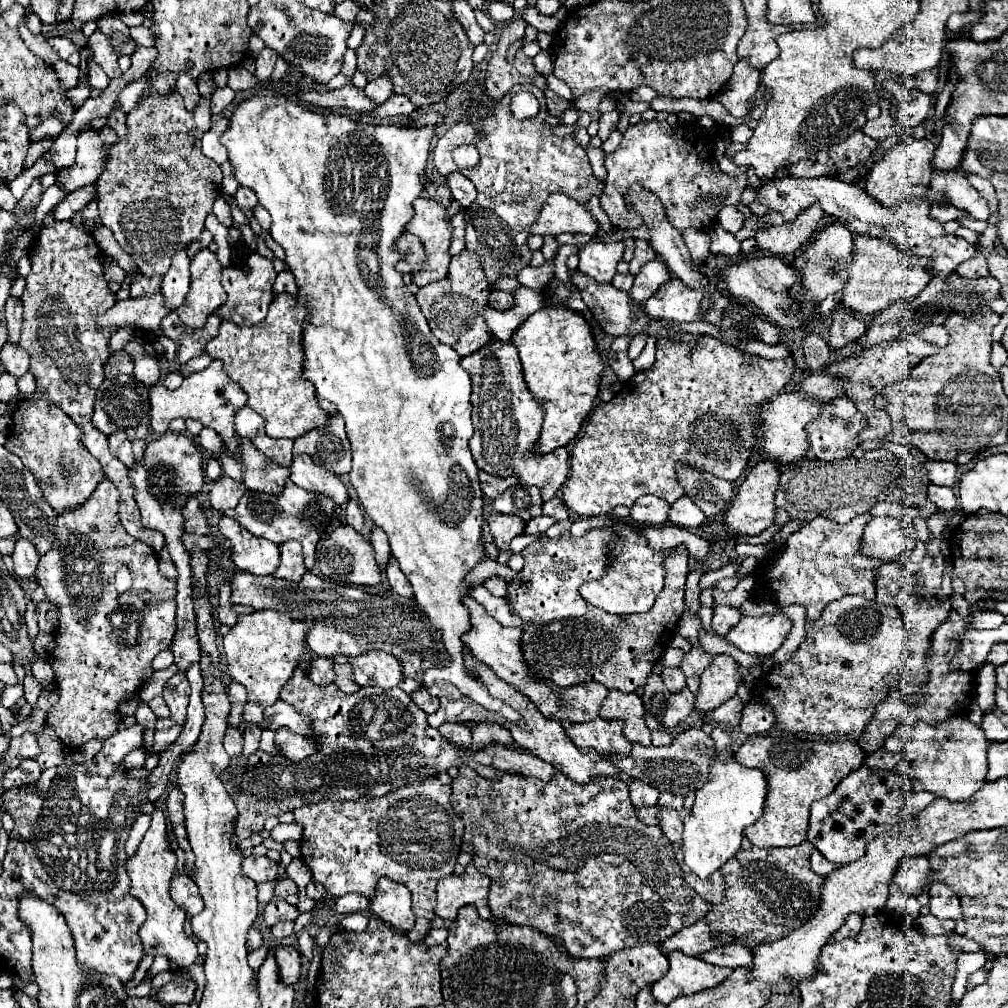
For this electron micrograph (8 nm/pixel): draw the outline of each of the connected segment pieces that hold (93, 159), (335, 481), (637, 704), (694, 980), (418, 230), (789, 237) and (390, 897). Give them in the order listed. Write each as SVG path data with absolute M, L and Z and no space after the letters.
M84 129L78 133L78 155L72 167L64 167L56 175L56 183L64 193L72 193L84 185L96 183L106 167L106 159L100 157L100 131Z
M300 455L292 461L290 465L290 481L296 483L298 487L328 497L334 501L334 505L344 505L348 501L348 489L346 485L336 477L330 475L330 471L322 471L322 467L318 467L310 455Z
M610 689L600 707L600 715L608 719L620 719L624 723L624 735L632 743L642 743L646 747L662 747L672 743L672 735L666 729L652 731L646 727L642 699L636 693Z
M670 951L668 961L668 973L652 987L654 999L662 1005L668 1005L676 997L694 995L698 991L716 987L732 973L730 967L716 967L700 957L684 955L682 951Z
M418 197L414 201L414 217L406 225L406 233L416 235L426 251L426 267L412 273L418 287L446 277L450 265L450 225L448 211L434 199Z
M814 203L806 209L802 209L796 221L782 223L782 225L770 225L766 229L760 229L756 233L758 247L762 251L780 253L780 255L798 251L814 235L816 225L822 215L824 215L822 207L818 203Z
M388 877L378 881L376 895L370 899L370 909L390 927L410 931L414 927L414 913L410 905L410 891Z

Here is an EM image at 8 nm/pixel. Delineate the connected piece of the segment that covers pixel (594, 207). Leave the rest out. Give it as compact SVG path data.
M593 195L587 203L587 208L598 221L603 230L609 232L612 230L613 225L611 224L607 215L601 209L599 197L600 195Z

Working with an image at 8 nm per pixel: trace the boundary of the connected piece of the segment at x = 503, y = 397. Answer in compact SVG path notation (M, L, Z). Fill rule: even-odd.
M492 341L482 347L482 351L462 357L462 367L472 377L474 435L470 439L470 449L478 469L500 477L516 475L522 485L536 485L542 491L544 501L556 497L560 487L568 479L570 455L566 447L546 455L534 455L530 451L540 435L544 411L524 383L520 359L512 343L502 345L498 341Z

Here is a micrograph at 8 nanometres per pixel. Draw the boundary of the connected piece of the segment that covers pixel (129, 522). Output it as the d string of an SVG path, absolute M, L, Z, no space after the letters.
M52 213L44 219L44 229L36 239L34 245L34 253L30 255L32 261L32 271L26 277L26 289L22 295L22 303L24 303L24 321L22 321L22 335L20 335L20 347L26 349L30 353L30 373L36 377L36 387L38 391L46 393L48 399L58 405L74 423L76 427L82 431L82 443L84 447L102 463L104 475L106 479L110 479L114 483L114 487L122 493L120 495L120 523L122 527L136 539L144 541L146 545L150 545L156 553L160 553L164 549L164 535L160 531L148 529L142 525L142 517L138 515L138 505L134 503L132 497L132 487L130 487L130 479L128 479L128 469L126 465L114 457L108 449L108 439L102 431L98 431L92 425L92 411L94 411L94 395L100 387L100 383L104 381L104 365L108 361L108 341L110 337L116 333L116 327L98 327L96 317L102 315L106 309L110 309L116 303L114 293L106 287L106 281L102 277L102 269L100 269L100 259L102 259L102 251L98 249L94 237L90 231L86 229L76 229L70 221L54 221Z

